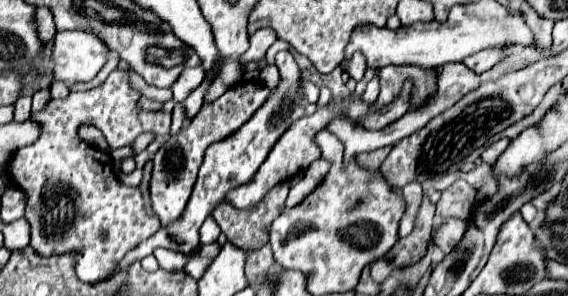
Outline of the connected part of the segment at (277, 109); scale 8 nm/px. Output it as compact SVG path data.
M279 51L279 55L275 57L275 65L279 67L281 79L283 79L277 87L277 93L273 93L273 97L269 97L269 101L265 101L265 105L241 129L237 129L233 135L225 137L225 141L217 141L217 143L209 145L209 149L205 153L205 161L199 169L197 183L195 183L193 193L191 193L191 201L187 203L187 209L181 215L181 221L175 221L173 225L169 225L169 229L159 229L153 237L143 241L137 249L129 251L123 259L123 263L115 267L115 271L137 261L137 259L143 259L155 247L171 247L171 249L183 251L183 253L193 251L199 243L199 229L201 229L203 221L211 215L213 207L229 191L253 181L257 169L265 161L269 149L275 145L277 137L281 137L281 133L291 125L291 121L301 119L303 109L305 109L305 97L303 97L303 91L299 89L299 67L293 59L293 53L291 51Z

